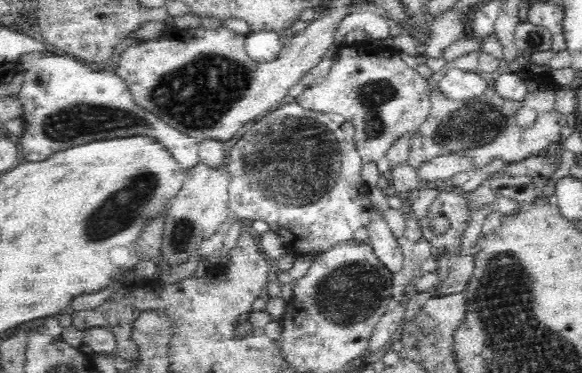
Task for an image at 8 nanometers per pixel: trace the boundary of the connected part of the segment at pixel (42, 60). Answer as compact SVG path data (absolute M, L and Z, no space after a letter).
M46 50L27 51L22 55L16 66L16 70L24 74L24 82L18 92L19 98L23 101L21 118L26 125L24 133L17 137L22 161L41 162L47 160L52 154L73 146L117 138L130 138L131 136L148 137L161 144L185 170L195 166L200 160L198 140L181 130L176 130L173 125L163 121L153 111L141 107L135 101L129 83L120 78L115 71L93 70L93 68L89 68L89 64L85 64L73 56L54 55Z

